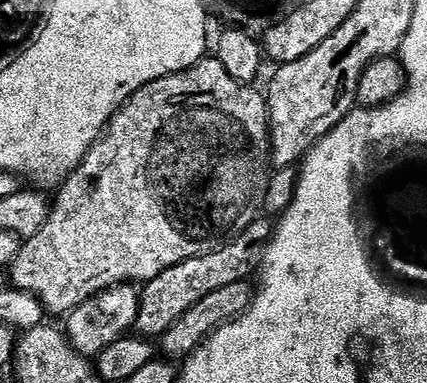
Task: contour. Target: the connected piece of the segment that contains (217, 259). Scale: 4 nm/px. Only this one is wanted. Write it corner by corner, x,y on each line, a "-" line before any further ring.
266,217
255,219
244,233
240,233
231,243
216,249
207,255
192,257
180,261
180,265
172,265
172,269
164,269
156,277
152,277
141,288
138,301
138,319
136,331
142,337
161,337
196,301
204,301
208,293
215,289
224,289
224,285
232,285
232,281
250,279
259,270
264,248
272,238
272,223

